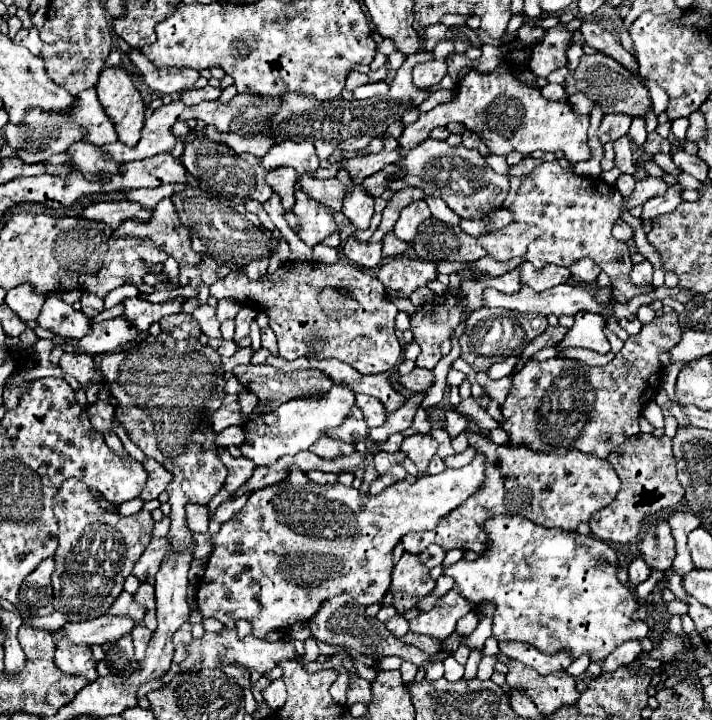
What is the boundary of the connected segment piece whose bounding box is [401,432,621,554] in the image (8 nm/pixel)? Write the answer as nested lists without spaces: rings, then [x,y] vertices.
[[[469,432],[469,444],[489,456],[487,480],[481,490],[461,504],[457,510],[449,512],[439,524],[429,532],[411,532],[401,544],[407,552],[419,554],[429,544],[439,544],[445,550],[473,550],[483,554],[489,548],[485,522],[495,514],[515,516],[521,514],[541,526],[559,528],[565,532],[575,532],[581,522],[589,522],[595,512],[607,508],[617,492],[621,490],[621,478],[615,468],[595,454],[585,454],[581,450],[571,450],[571,454],[537,454],[525,446],[513,450],[511,446],[495,444],[487,436]]]

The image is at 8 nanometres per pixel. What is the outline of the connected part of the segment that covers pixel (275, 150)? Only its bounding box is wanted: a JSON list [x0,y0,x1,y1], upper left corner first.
[261,140,319,174]

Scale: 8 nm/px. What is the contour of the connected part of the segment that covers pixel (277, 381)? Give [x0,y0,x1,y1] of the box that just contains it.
[233,364,333,406]

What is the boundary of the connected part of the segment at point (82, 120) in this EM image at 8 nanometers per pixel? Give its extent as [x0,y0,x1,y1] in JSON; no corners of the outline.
[3,88,119,162]

